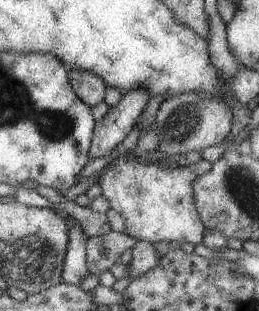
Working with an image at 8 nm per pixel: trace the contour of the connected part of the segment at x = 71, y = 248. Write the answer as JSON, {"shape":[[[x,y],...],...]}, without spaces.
{"shape":[[[75,219],[72,224],[69,224],[69,230],[70,239],[64,260],[62,280],[67,284],[77,286],[90,274],[86,263],[86,242],[89,237],[83,233]]]}

